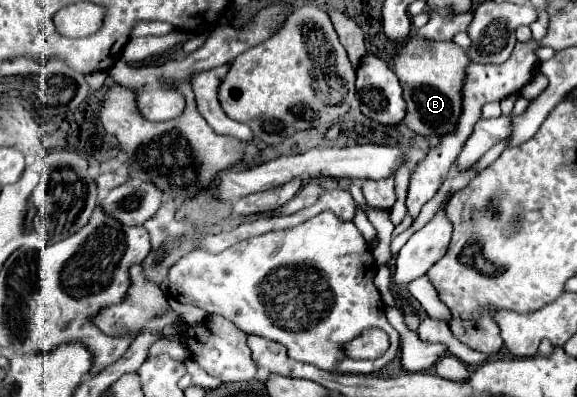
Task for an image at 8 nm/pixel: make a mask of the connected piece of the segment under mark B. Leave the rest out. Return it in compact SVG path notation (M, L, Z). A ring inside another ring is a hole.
M418 35L410 37L400 53L394 57L394 73L404 89L408 105L404 125L424 137L442 137L454 133L456 117L460 117L460 89L464 85L464 73L470 59L456 43L426 41Z

